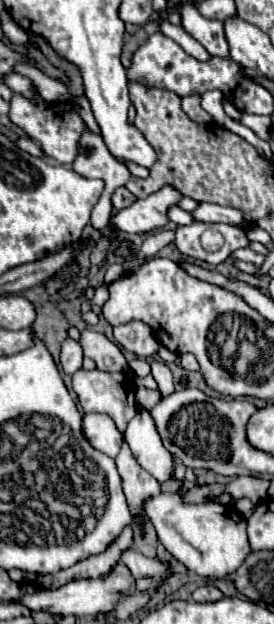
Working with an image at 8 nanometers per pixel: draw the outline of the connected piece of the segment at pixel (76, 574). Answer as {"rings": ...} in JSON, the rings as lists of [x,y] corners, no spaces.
{"rings":[[[127,525],[121,535],[99,555],[91,555],[83,561],[77,561],[75,565],[71,565],[69,569],[63,569],[59,573],[53,575],[41,575],[37,579],[37,585],[41,589],[59,589],[71,581],[79,581],[79,579],[101,579],[107,577],[113,567],[121,561],[121,555],[131,549],[133,545],[133,529],[131,525]]]}

